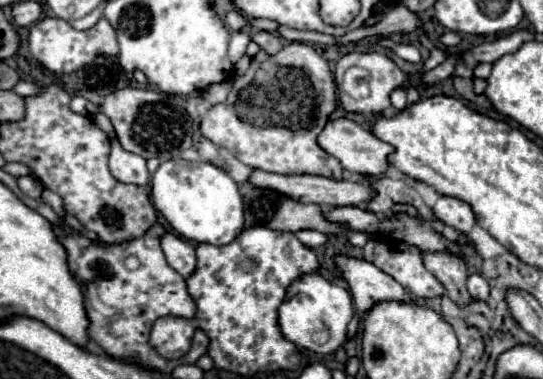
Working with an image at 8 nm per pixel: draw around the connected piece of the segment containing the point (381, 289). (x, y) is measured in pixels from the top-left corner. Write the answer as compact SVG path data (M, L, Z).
M337 254L335 264L351 288L359 314L369 312L379 302L411 302L411 296L399 282L367 260Z

